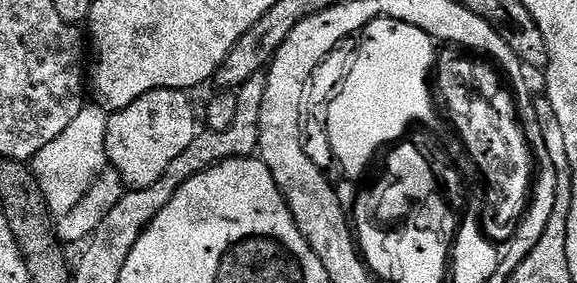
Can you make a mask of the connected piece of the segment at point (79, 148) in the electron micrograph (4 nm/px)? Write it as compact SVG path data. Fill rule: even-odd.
M86 105L82 114L56 141L43 149L41 155L34 156L32 170L42 185L44 201L50 204L54 213L65 213L76 209L88 189L107 170L106 158L106 121L108 115L97 105Z

